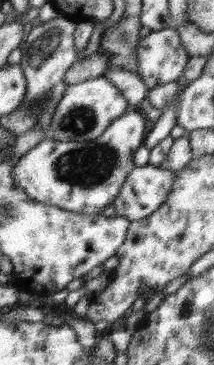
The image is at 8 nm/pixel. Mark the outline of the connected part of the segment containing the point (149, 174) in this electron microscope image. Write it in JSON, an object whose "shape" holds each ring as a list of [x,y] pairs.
{"shape":[[[159,165],[135,166],[127,176],[127,181],[120,189],[118,196],[113,200],[116,215],[125,216],[128,220],[140,220],[150,216],[162,204],[166,195],[170,192],[175,174],[178,170],[166,170]]]}

